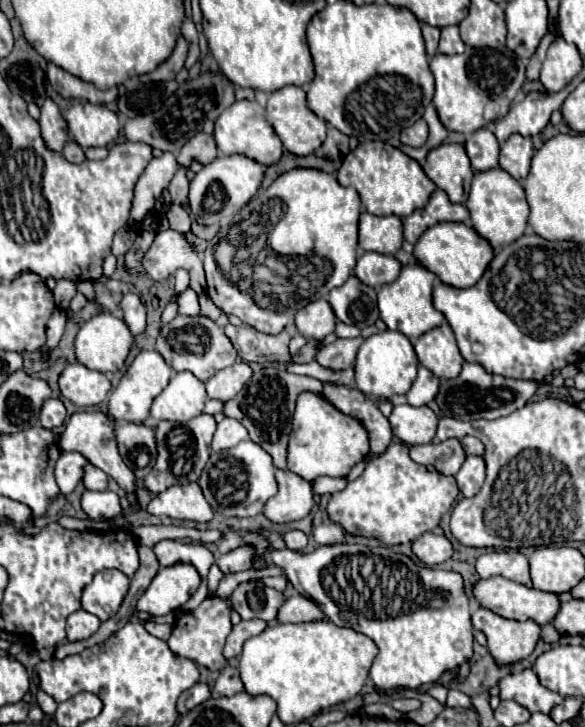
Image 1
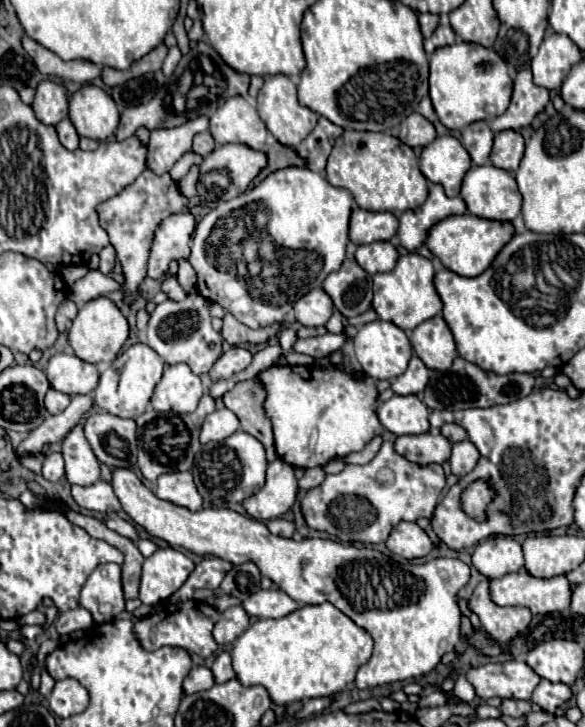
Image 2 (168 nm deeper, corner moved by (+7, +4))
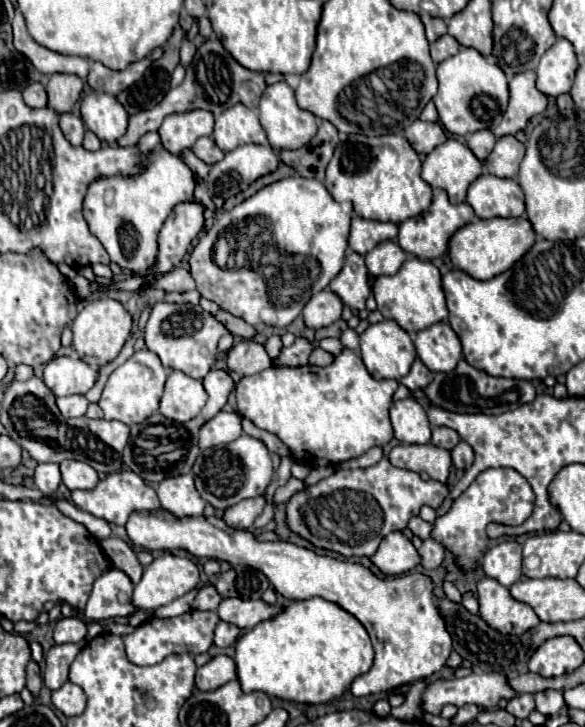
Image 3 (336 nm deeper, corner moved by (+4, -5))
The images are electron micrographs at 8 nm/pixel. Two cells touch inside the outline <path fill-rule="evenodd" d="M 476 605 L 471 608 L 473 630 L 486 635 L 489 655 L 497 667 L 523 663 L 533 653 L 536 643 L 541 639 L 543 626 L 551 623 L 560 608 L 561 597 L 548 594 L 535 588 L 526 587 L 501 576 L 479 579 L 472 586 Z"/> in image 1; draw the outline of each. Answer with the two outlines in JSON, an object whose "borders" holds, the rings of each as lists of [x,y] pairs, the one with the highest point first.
{"borders":[[[[501,576],[479,579],[473,584],[472,593],[474,593],[473,596],[477,606],[489,609],[492,613],[496,613],[496,615],[500,615],[505,619],[520,622],[532,620],[532,622],[542,627],[552,622],[561,604],[561,597],[558,595],[526,587]]],[[[472,605],[471,623],[473,630],[486,635],[489,655],[497,667],[523,663],[533,653],[541,639],[543,628],[532,620],[516,621],[505,619],[489,609]]]]}

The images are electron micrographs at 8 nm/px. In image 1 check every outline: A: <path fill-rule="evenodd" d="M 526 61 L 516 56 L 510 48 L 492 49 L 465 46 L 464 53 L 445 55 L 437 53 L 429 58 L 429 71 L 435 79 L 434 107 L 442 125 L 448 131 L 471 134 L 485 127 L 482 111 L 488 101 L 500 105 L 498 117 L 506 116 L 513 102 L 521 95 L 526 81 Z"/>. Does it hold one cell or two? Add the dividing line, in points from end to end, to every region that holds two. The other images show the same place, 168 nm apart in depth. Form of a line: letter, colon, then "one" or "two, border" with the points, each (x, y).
A: one

